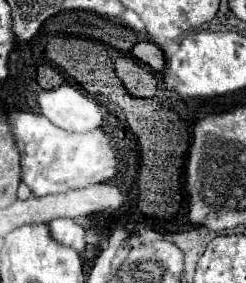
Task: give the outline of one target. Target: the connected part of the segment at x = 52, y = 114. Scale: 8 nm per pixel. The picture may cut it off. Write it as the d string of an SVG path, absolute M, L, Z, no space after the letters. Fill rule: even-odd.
M71 85L43 91L39 109L51 123L69 133L89 133L101 125L99 105Z

